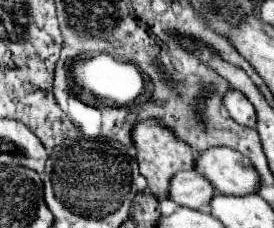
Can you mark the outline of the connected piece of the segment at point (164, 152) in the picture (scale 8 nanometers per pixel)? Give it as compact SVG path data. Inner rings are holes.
M152 119L138 123L132 129L132 139L134 139L134 147L138 151L136 159L138 159L138 165L140 165L140 175L144 175L146 181L148 181L148 191L156 199L168 199L170 179L178 171L194 169L194 157L192 157L190 147L186 143L182 143L180 139L176 139L176 135L172 135L172 131L168 131L166 127L160 127L160 123L156 123Z

